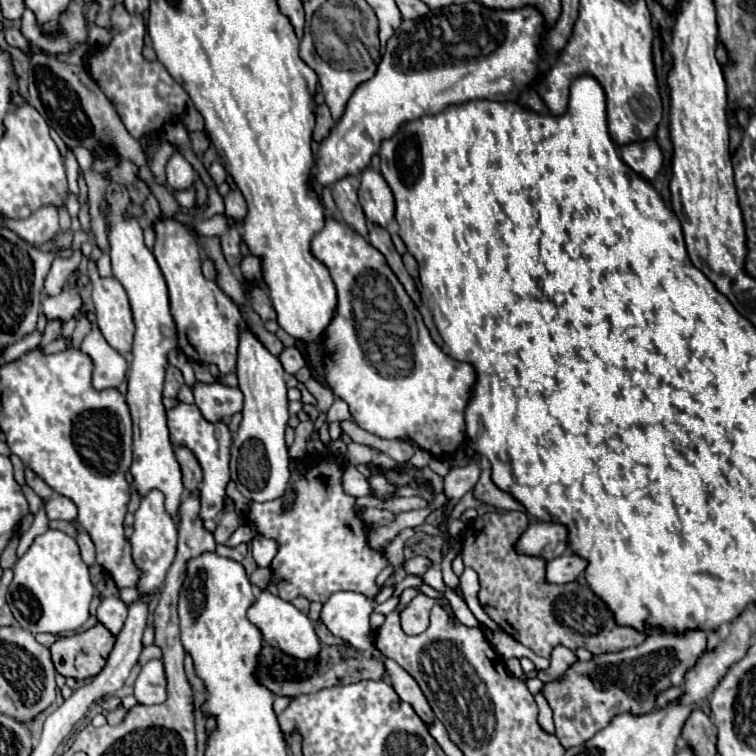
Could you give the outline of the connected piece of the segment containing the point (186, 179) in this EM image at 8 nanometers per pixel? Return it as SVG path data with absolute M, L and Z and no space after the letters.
M173 153L167 161L167 185L175 191L185 191L195 185L195 171L179 153Z

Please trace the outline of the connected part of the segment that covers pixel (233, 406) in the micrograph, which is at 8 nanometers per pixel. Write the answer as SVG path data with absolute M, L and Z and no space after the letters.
M195 381L195 405L207 421L229 421L229 417L243 409L243 393L237 387Z

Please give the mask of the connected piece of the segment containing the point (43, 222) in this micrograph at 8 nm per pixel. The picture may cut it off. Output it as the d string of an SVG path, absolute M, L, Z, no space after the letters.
M43 205L43 209L37 209L27 219L7 219L7 227L21 235L31 245L43 245L53 239L53 235L59 231L59 217L55 205Z

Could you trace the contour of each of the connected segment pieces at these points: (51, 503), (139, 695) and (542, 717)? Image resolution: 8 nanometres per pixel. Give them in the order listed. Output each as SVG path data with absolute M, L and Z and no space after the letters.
M55 495L45 505L49 519L63 519L63 521L75 521L77 519L77 507L71 499L63 495Z
M153 659L141 669L135 681L135 699L141 705L155 705L155 703L163 703L165 697L167 691L165 691L163 663L159 659Z
M537 693L537 695L535 695L535 701L537 701L537 705L539 705L539 725L541 725L541 729L543 729L545 733L551 733L551 735L553 735L555 725L553 725L551 709L549 709L549 705L547 705L547 701L545 701L545 697L543 697L543 693Z

